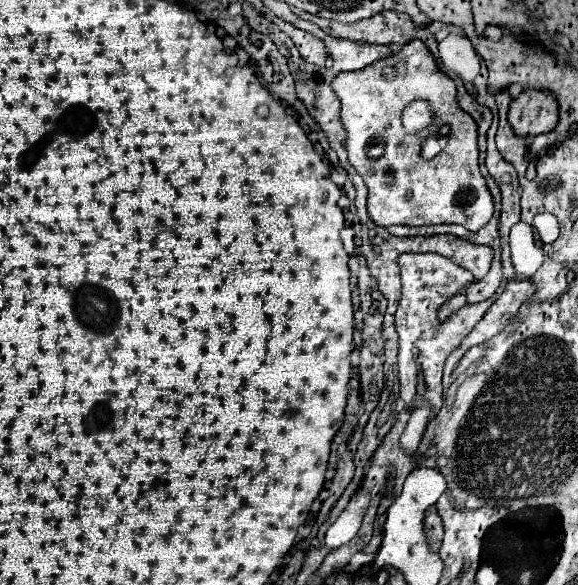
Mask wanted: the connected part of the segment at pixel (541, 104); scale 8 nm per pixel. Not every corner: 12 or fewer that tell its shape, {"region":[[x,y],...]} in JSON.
{"region":[[524,89],[510,103],[516,135],[550,133],[558,103],[550,91]]}

